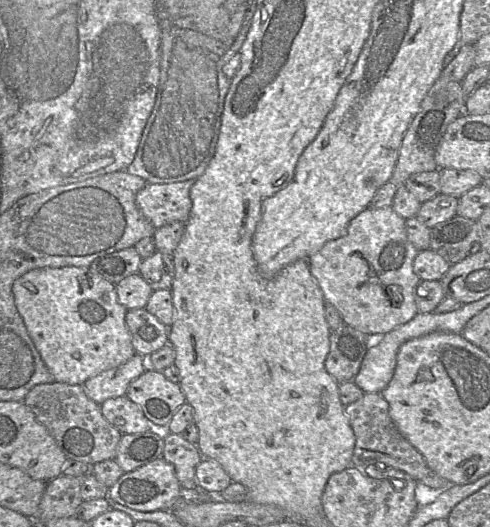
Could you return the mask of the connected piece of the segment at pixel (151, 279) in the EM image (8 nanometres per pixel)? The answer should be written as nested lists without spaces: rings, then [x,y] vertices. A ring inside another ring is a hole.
[[[156,251],[152,256],[142,260],[138,273],[153,291],[171,290],[174,279],[172,256]]]

